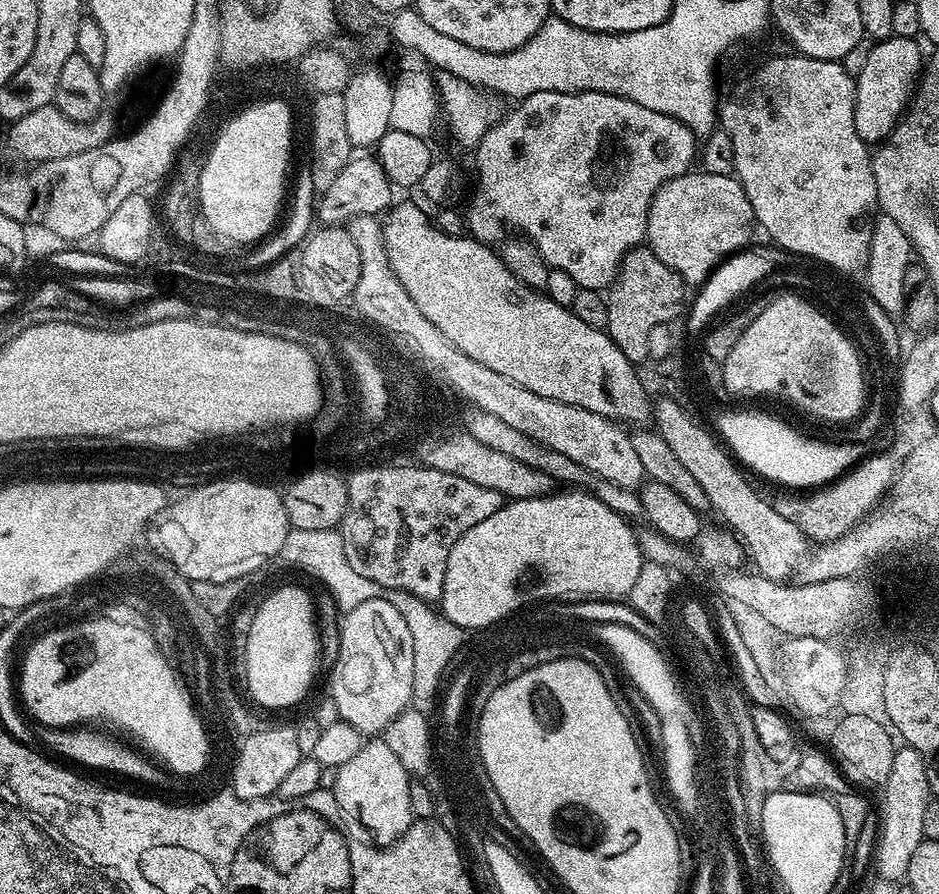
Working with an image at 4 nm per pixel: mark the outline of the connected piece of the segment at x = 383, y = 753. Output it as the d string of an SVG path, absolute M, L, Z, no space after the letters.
M383 738L369 740L372 740L369 744L368 741L361 743L358 754L339 768L338 782L334 783L331 791L336 795L336 805L341 813L353 812L360 819L361 826L373 836L371 839L377 845L387 846L399 840L414 819L410 810L410 786L413 781L406 766L398 762L394 750L386 746Z

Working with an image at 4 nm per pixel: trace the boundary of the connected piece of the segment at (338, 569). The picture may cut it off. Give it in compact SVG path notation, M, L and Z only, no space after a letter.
M292 528L286 534L286 542L282 542L282 550L279 554L281 561L285 560L292 568L301 568L312 576L317 576L328 587L334 603L340 607L341 613L349 612L354 606L362 606L362 602L377 599L381 595L381 588L370 578L358 574L354 566L346 558L344 543L337 529L330 530L298 530Z

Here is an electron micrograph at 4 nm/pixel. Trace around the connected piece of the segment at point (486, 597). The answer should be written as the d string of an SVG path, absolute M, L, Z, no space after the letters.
M588 490L562 491L566 492L557 491L555 494L547 496L505 503L504 507L499 508L494 514L490 514L490 518L482 518L482 522L478 522L478 526L470 526L470 530L466 530L466 534L462 534L462 538L458 538L458 542L454 542L454 550L450 550L450 558L446 558L446 578L442 582L442 594L438 601L439 611L447 620L465 630L471 630L471 628L488 630L499 625L505 618L511 617L513 615L511 612L515 608L521 607L520 609L523 609L525 606L531 605L533 603L531 600L544 602L549 598L627 597L628 591L634 586L634 582L638 582L638 572L642 570L642 566L646 562L640 552L637 529L623 516L606 506L605 502L600 501L592 492Z

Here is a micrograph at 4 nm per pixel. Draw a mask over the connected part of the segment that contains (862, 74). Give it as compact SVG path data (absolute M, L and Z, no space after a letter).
M889 36L886 40L873 43L868 49L866 66L856 76L856 101L854 102L854 130L858 130L858 138L862 138L869 146L879 145L887 140L897 124L900 123L908 106L912 102L916 86L922 75L922 57L915 40Z

